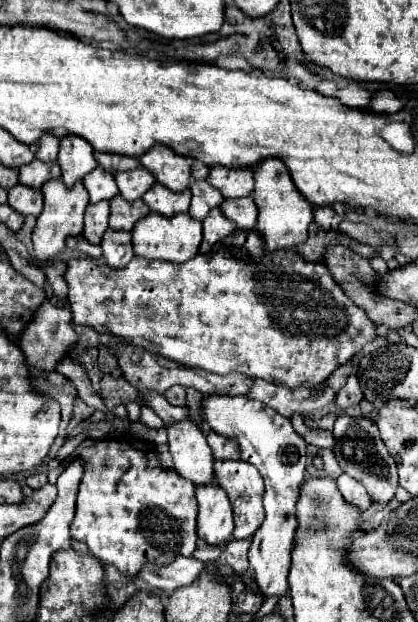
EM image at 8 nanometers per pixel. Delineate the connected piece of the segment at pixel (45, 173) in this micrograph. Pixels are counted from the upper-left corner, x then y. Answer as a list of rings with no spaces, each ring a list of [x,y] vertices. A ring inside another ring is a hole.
[[[38,159],[20,167],[18,171],[20,171],[20,183],[32,189],[40,189],[46,181],[61,177],[61,169],[57,162],[44,163]]]

